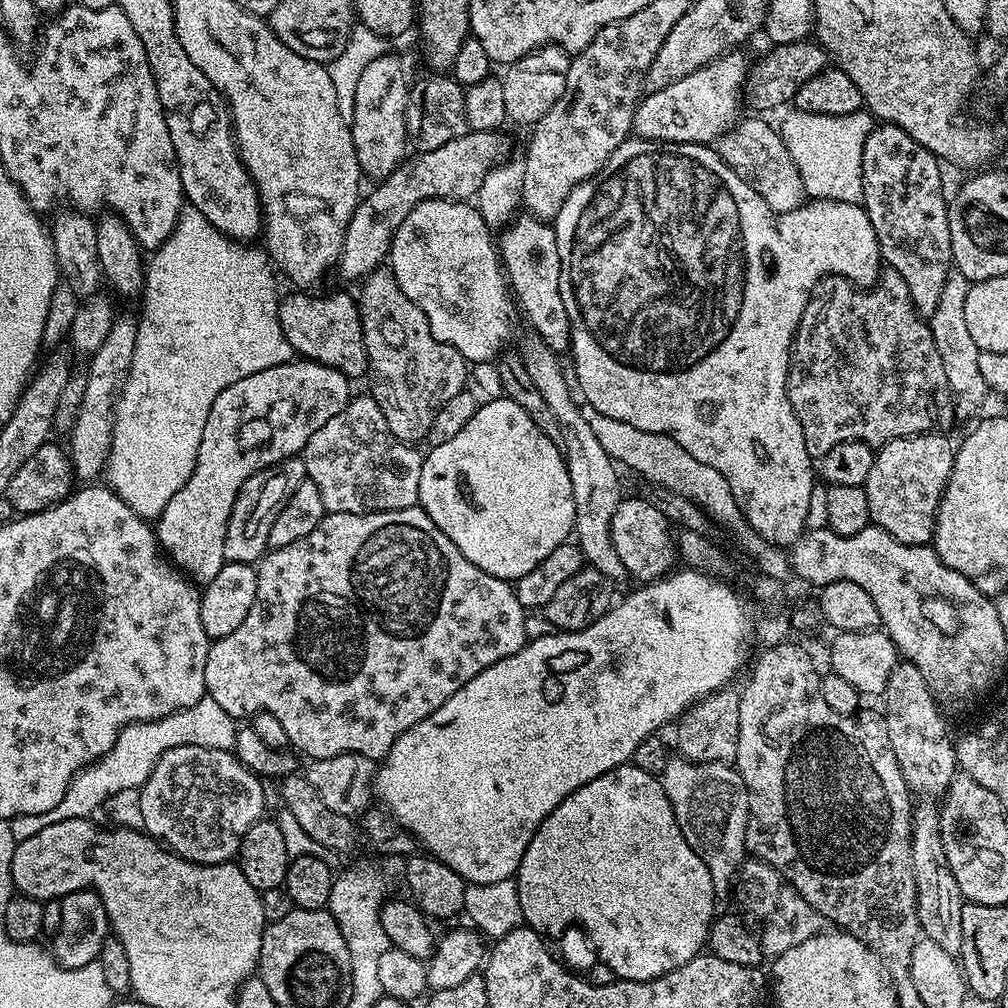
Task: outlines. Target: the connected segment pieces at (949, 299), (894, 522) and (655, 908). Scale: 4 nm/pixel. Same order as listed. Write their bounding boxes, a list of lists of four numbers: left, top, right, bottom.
[[930,271,990,417],[862,431,954,546],[514,762,718,980]]

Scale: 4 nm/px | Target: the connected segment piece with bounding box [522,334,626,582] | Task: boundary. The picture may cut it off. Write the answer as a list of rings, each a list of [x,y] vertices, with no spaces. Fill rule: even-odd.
[[[528,334],[524,340],[522,359],[531,381],[538,386],[539,393],[545,398],[551,413],[557,418],[558,425],[561,427],[561,438],[558,444],[568,464],[570,486],[574,490],[575,543],[580,545],[585,561],[591,567],[606,574],[606,578],[620,582],[620,579],[625,579],[626,573],[622,558],[618,558],[618,550],[614,550],[612,541],[614,510],[618,510],[622,499],[620,476],[616,473],[617,465],[606,454],[606,450],[602,450],[602,442],[598,442],[594,430],[590,430],[590,422],[586,422],[582,408],[572,401],[572,392],[568,389],[568,380],[564,377],[563,366],[560,365],[561,357],[548,348],[540,336]]]

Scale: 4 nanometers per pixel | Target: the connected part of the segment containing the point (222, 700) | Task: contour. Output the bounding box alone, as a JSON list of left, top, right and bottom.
[204,506,529,762]

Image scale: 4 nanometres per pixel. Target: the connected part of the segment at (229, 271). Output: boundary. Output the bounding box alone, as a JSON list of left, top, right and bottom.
[106,206,294,517]

